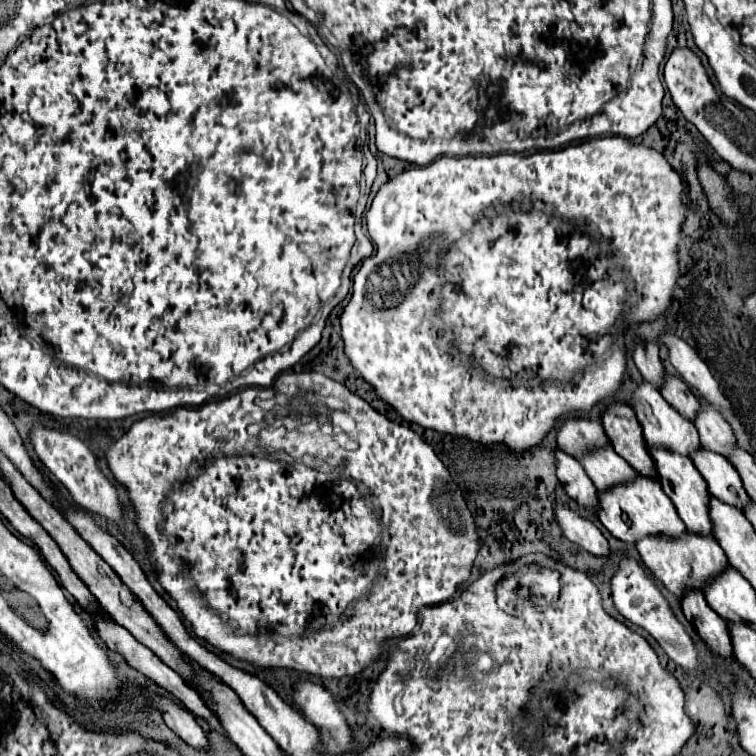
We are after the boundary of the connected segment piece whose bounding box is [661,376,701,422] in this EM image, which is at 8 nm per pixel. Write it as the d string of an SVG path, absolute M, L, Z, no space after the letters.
M665 376L665 382L661 386L661 394L663 398L687 420L695 420L697 412L699 412L699 398L695 396L695 392L677 376Z

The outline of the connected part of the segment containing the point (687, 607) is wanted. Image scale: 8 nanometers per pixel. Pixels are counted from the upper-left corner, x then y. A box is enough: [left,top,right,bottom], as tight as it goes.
[683,590,733,660]

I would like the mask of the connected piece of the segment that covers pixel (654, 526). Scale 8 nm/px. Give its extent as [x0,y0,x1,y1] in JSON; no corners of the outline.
[599,476,687,544]

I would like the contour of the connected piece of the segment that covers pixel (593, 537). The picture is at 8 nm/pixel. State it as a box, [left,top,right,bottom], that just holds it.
[555,506,611,558]

